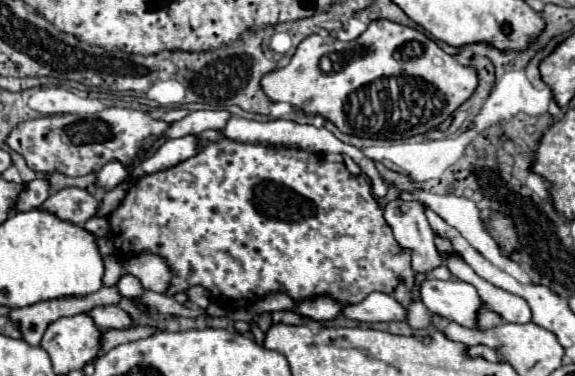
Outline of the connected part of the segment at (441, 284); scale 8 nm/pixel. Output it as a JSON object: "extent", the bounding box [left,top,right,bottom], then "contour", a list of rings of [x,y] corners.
{"extent":[418,279,484,327],"contour":[[[424,279],[418,287],[420,301],[430,313],[442,315],[464,327],[476,325],[476,311],[484,305],[476,289],[464,281]]]}

